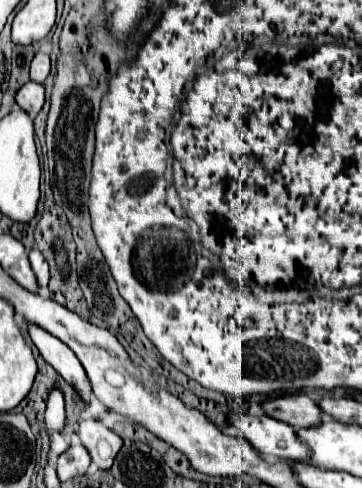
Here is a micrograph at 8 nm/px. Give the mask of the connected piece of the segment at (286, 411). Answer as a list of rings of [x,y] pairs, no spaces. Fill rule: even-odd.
[[[292,393],[292,395],[266,401],[264,409],[270,417],[284,421],[296,429],[320,425],[324,417],[324,411],[320,409],[320,405],[306,393]]]

